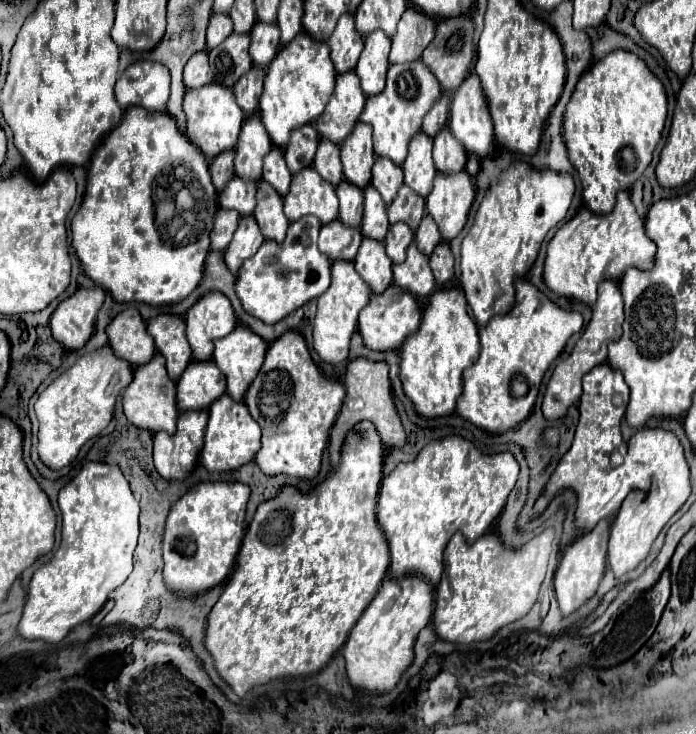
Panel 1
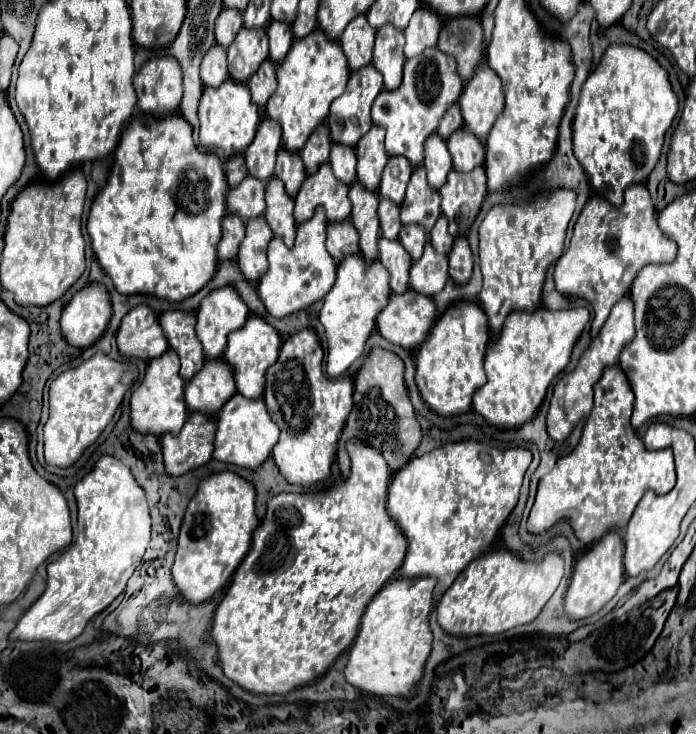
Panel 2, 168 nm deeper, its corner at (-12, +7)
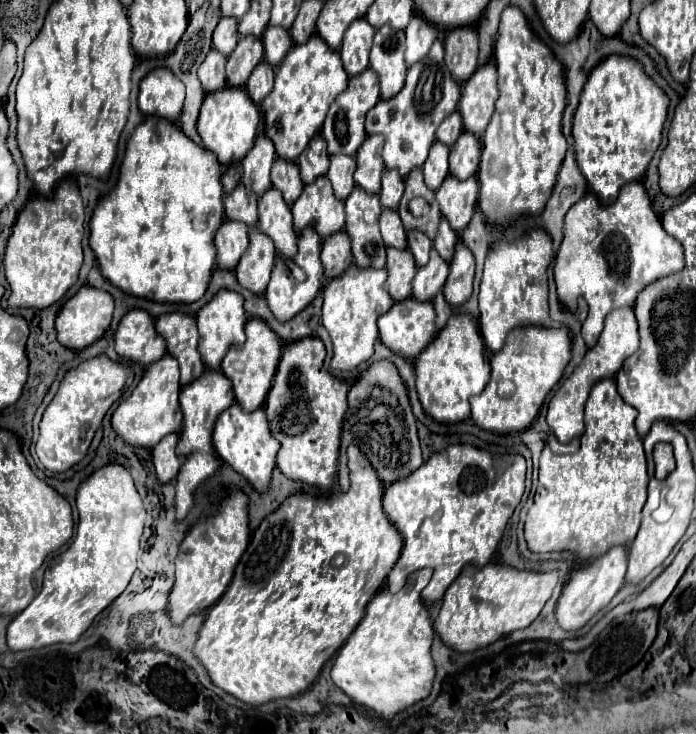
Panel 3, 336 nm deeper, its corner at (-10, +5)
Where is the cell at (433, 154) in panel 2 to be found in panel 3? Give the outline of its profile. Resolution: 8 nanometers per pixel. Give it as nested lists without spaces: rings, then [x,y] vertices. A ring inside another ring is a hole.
[[[442,142],[432,144],[430,154],[422,166],[424,180],[430,190],[438,190],[440,184],[444,182],[444,178],[448,176],[448,154],[450,154],[450,148],[446,144],[442,144]]]

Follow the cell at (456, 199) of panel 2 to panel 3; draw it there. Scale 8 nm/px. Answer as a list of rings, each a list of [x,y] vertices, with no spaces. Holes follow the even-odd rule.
[[[448,176],[444,184],[436,190],[436,200],[440,204],[440,212],[448,218],[454,232],[462,232],[470,222],[476,200],[478,200],[478,182],[474,176],[466,180],[458,180]]]

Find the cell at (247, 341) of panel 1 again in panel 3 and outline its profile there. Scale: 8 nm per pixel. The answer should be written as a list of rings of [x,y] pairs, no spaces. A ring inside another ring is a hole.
[[[252,318],[246,324],[246,344],[242,348],[230,348],[228,354],[222,360],[222,372],[230,378],[236,394],[236,402],[242,406],[244,412],[254,412],[258,410],[266,394],[272,386],[272,378],[276,374],[280,356],[282,356],[282,342],[280,338],[270,330],[270,326],[264,320]]]

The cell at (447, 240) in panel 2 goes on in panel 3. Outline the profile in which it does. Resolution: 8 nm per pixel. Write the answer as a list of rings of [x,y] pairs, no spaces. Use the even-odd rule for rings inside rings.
[[[442,218],[442,224],[440,224],[438,234],[436,234],[436,238],[434,238],[434,248],[438,250],[438,254],[440,254],[446,262],[450,262],[452,256],[454,256],[456,244],[458,244],[458,234],[450,228],[448,220]]]

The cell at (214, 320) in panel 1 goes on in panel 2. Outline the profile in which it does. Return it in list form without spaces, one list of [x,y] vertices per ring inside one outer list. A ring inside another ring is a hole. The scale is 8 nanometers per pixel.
[[[222,286],[200,302],[196,316],[196,334],[204,346],[204,356],[222,358],[228,334],[242,328],[246,322],[248,306],[234,286]]]

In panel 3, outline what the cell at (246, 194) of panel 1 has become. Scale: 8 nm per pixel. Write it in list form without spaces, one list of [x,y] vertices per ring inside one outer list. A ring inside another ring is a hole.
[[[238,184],[238,188],[232,194],[228,194],[224,200],[226,218],[254,226],[254,220],[258,218],[256,202],[258,202],[258,196],[254,196],[254,192],[248,192],[244,184]]]

